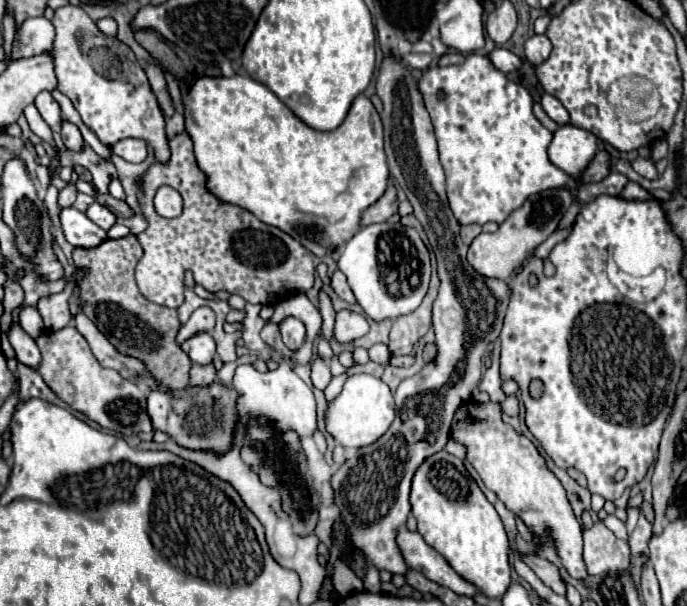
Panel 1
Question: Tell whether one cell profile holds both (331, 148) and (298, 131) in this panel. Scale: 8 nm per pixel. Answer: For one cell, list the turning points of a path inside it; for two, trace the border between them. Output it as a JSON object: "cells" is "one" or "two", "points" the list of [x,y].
{"cells":"one","points":[[313,141]]}

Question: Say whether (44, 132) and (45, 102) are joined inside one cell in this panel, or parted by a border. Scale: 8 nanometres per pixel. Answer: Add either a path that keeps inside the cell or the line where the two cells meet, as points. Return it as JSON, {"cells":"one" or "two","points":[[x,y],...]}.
{"cells":"two","points":[[34,103],[36,108],[38,108],[38,112],[40,112],[40,116],[44,118],[44,122],[51,128]]}

